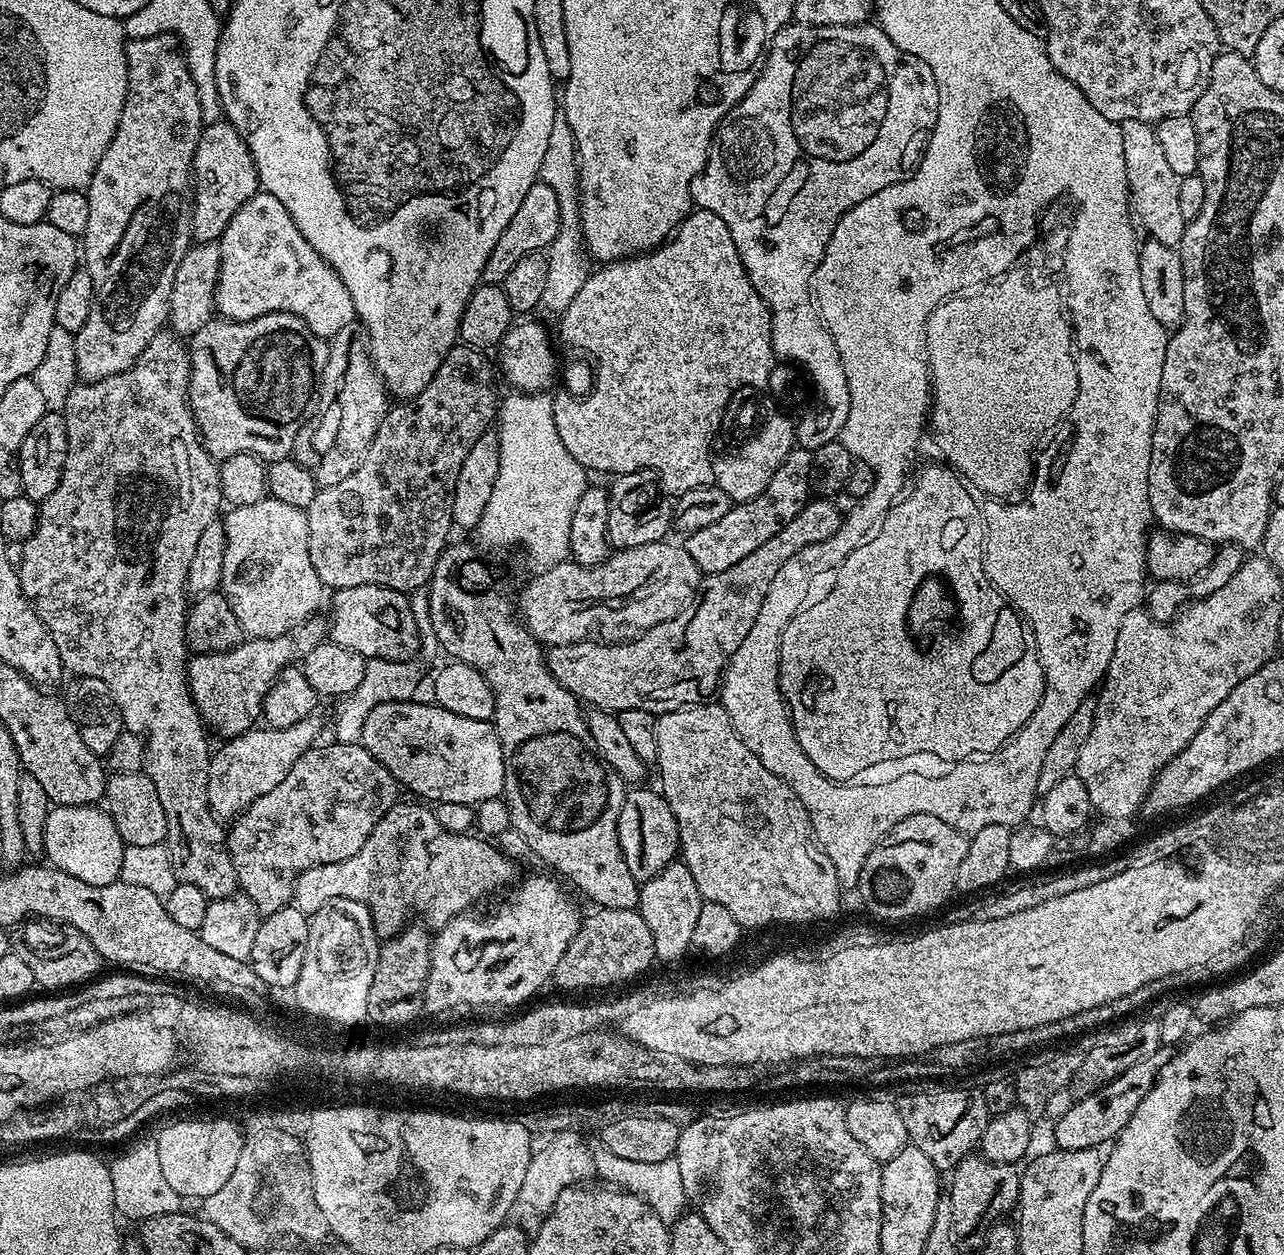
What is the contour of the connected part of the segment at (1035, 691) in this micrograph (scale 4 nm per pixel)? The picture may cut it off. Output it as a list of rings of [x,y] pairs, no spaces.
[[[939,463],[926,465],[917,474],[916,481],[914,476],[906,494],[901,495],[884,515],[884,521],[875,535],[858,545],[840,563],[835,573],[836,585],[817,604],[812,602],[801,608],[782,634],[780,691],[788,701],[796,737],[802,750],[806,750],[806,758],[814,762],[823,776],[835,782],[855,781],[852,780],[855,776],[879,764],[904,760],[919,752],[933,752],[936,756],[960,756],[956,758],[976,758],[981,754],[991,754],[1003,748],[1031,718],[1044,693],[1044,671],[1040,665],[1040,656],[1025,630],[1025,621],[990,583],[984,569],[984,517],[981,505],[976,505],[977,497],[970,491],[969,485],[947,463]]]

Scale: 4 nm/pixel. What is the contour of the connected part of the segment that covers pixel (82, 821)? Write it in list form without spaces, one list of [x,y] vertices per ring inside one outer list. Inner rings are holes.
[[[69,804],[53,807],[48,813],[43,855],[50,858],[53,867],[81,878],[88,885],[108,885],[119,879],[125,847],[107,811],[99,807]]]

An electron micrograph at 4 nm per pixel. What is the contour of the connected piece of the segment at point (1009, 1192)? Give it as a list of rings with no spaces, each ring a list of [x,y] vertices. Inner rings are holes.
[[[979,1154],[965,1156],[963,1162],[951,1173],[952,1189],[947,1193],[954,1214],[956,1233],[976,1232],[983,1224],[992,1226],[1003,1221],[1007,1217],[1004,1215],[1019,1205],[1020,1178],[1017,1165],[991,1164]]]

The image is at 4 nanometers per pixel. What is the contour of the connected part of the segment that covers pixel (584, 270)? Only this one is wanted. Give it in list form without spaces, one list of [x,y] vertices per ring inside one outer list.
[[[557,114],[554,118],[554,127],[550,129],[550,142],[546,142],[546,158],[542,158],[539,179],[546,186],[550,186],[550,190],[554,190],[560,203],[560,229],[554,242],[546,249],[548,277],[542,304],[545,309],[548,307],[550,311],[556,312],[555,314],[563,314],[570,306],[570,302],[574,302],[574,294],[582,290],[582,282],[586,282],[586,278],[590,275],[589,261],[586,259],[586,249],[580,234],[576,143],[568,120],[563,114]]]

